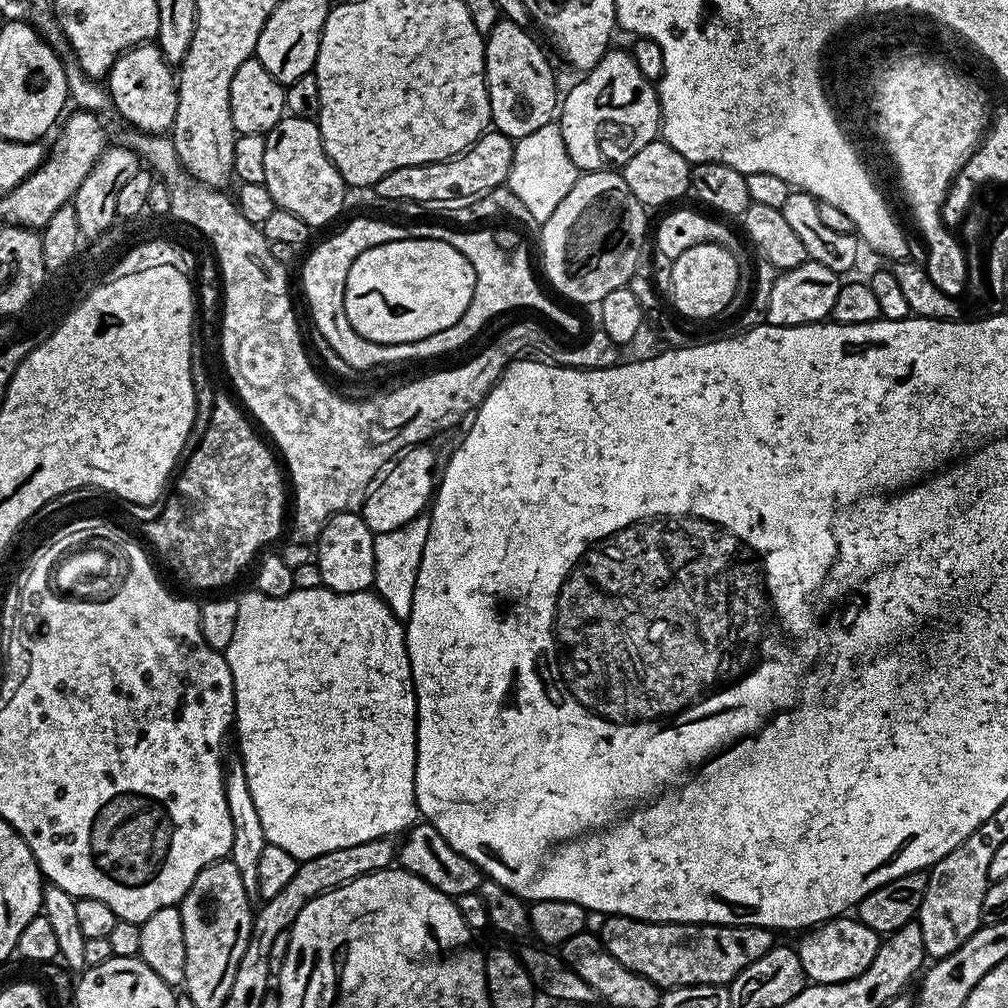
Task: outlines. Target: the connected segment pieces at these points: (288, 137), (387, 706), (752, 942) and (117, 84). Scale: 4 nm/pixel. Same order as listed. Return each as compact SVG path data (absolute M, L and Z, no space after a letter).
M286 114L266 133L264 141L264 185L270 190L270 198L274 198L277 208L298 214L312 230L330 223L344 208L346 185L326 154L319 123Z
M402 527L398 530L394 530L393 532L379 533L379 535L373 539L374 570L372 574L372 582L374 585L374 591L331 592L329 588L321 586L314 590L302 590L301 588L298 588L290 594L286 594L282 598L270 598L269 596L264 596L261 592L257 592L255 590L249 590L244 597L239 597L238 622L234 622L234 638L230 638L230 646L223 649L224 661L230 666L230 674L232 675L234 732L237 732L237 734L240 735L240 751L238 751L238 756L244 763L245 776L248 779L250 797L252 797L254 808L258 812L258 819L262 824L262 830L265 832L267 843L273 844L274 846L282 846L282 850L286 850L286 854L293 856L297 862L301 860L309 860L318 854L327 854L328 851L338 850L342 846L358 846L358 842L370 842L371 840L382 840L385 838L395 837L397 834L403 833L405 830L411 828L414 821L417 819L418 809L416 806L416 791L414 790L414 774L416 773L416 692L412 689L412 671L408 665L408 651L406 650L406 642L404 641L404 624L402 622L407 621L408 609L412 607L412 602L414 600L416 565L422 558L424 542L423 539L420 538L412 540L412 536L408 531L409 529L407 527Z
M608 916L605 924L598 928L598 935L604 949L622 966L634 970L634 974L642 974L642 978L650 978L661 990L681 988L691 984L729 985L732 979L750 962L758 962L762 954L766 954L774 946L773 929L747 928L744 924L657 924L651 920L631 920L629 916Z
M145 42L127 48L108 71L106 87L110 97L111 107L116 107L116 112L137 132L149 134L164 134L171 129L174 118L178 114L178 76L173 65L169 64L159 47L155 43Z

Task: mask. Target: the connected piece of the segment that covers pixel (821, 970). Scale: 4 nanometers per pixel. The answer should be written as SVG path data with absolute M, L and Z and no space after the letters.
M845 914L835 920L826 920L805 931L798 943L800 961L805 977L814 984L833 984L846 982L858 974L862 974L874 962L874 954L878 954L881 933L870 930L859 918Z

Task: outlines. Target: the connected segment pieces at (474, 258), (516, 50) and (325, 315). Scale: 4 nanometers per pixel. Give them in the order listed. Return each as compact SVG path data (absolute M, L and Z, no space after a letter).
M412 224L407 235L413 240L441 240L452 244L470 262L474 268L474 294L470 298L470 306L466 306L466 314L454 322L454 326L446 326L446 330L438 330L438 334L430 334L426 338L418 338L418 342L406 342L402 352L413 356L416 360L428 360L431 356L444 356L463 344L468 344L495 316L508 312L511 308L533 308L541 312L548 320L553 320L564 332L576 332L580 324L568 312L563 312L556 304L551 304L544 297L542 289L536 285L536 276L532 273L532 264L528 261L528 252L524 248L503 248L488 232L455 232L452 228L436 228L428 232L424 224Z
M502 18L494 30L486 33L484 41L484 77L488 83L492 124L495 131L510 137L514 142L552 122L558 112L558 92L556 96L556 76L552 73L552 64L528 30L525 25Z
M360 216L352 220L341 232L333 234L329 240L324 240L304 260L304 269L300 272L300 284L304 287L304 296L309 300L308 308L312 311L312 320L320 331L321 340L332 351L332 356L341 361L344 352L356 352L360 348L360 367L357 373L364 374L369 371L370 362L377 360L380 364L392 364L396 360L397 345L375 344L366 338L362 338L348 325L344 317L344 279L354 266L354 258L366 250L370 250L379 244L394 242L405 235L404 228L400 224L391 224L388 220L367 220Z

